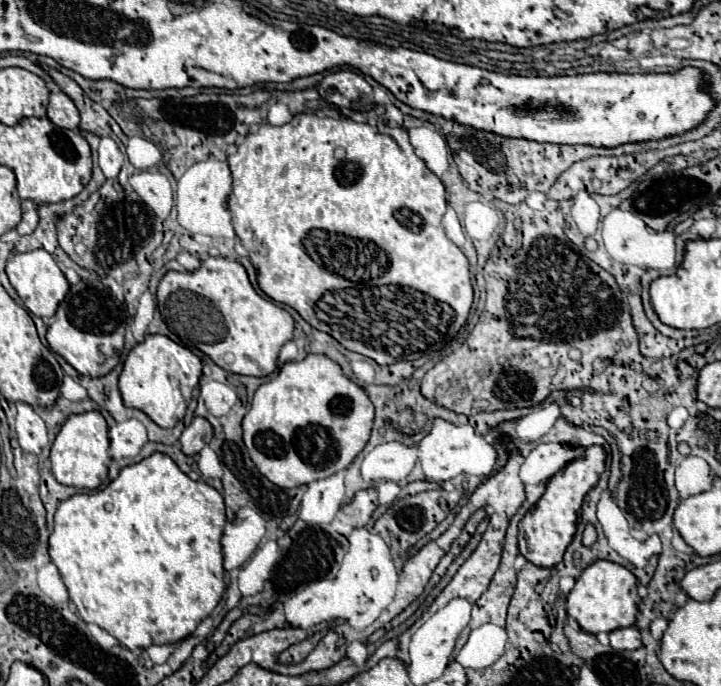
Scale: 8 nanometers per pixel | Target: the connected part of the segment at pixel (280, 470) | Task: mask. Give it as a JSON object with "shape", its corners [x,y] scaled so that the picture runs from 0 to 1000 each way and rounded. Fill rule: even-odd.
{"shape":[[[426,517],[420,526],[395,529],[384,550],[365,558],[351,579],[348,599],[337,611],[337,643],[356,678],[356,684],[381,707],[393,713],[415,710],[440,698],[459,695],[462,690],[487,678],[503,657],[517,622],[517,587],[509,573],[484,555],[473,535],[451,517]]]}

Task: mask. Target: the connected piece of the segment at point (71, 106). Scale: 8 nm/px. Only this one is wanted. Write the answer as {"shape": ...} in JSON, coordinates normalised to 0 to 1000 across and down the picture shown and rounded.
{"shape":[[[71,130],[68,138],[68,156],[65,156],[65,171],[71,179],[87,188],[107,188],[110,185],[110,162],[104,150],[82,130]]]}

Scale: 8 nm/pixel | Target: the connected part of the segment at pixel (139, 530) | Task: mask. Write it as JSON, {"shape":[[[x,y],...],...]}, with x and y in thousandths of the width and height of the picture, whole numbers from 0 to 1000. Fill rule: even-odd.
{"shape":[[[212,660],[209,666],[198,669],[196,675],[171,681],[165,695],[154,701],[146,713],[129,719],[101,722],[79,739],[76,748],[76,771],[68,783],[68,809],[76,827],[82,829],[90,856],[96,859],[98,876],[107,882],[107,891],[118,908],[132,908],[148,923],[154,923],[168,940],[176,946],[204,946],[207,940],[226,940],[226,937],[248,937],[259,931],[270,914],[293,897],[301,879],[309,873],[312,864],[312,829],[309,829],[309,809],[307,809],[307,777],[312,768],[312,730],[301,713],[287,704],[276,704],[262,698],[234,663]]]}

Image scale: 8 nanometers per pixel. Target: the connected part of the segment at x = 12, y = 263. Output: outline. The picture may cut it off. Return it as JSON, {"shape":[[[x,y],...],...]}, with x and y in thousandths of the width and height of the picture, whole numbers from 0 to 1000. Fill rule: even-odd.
{"shape":[[[37,366],[37,369],[21,369],[7,389],[7,398],[24,424],[24,430],[32,436],[32,445],[40,450],[40,456],[51,462],[74,462],[79,445],[87,439],[90,427],[96,424],[96,413],[87,401],[87,395],[79,389],[76,378],[62,366]]]}

